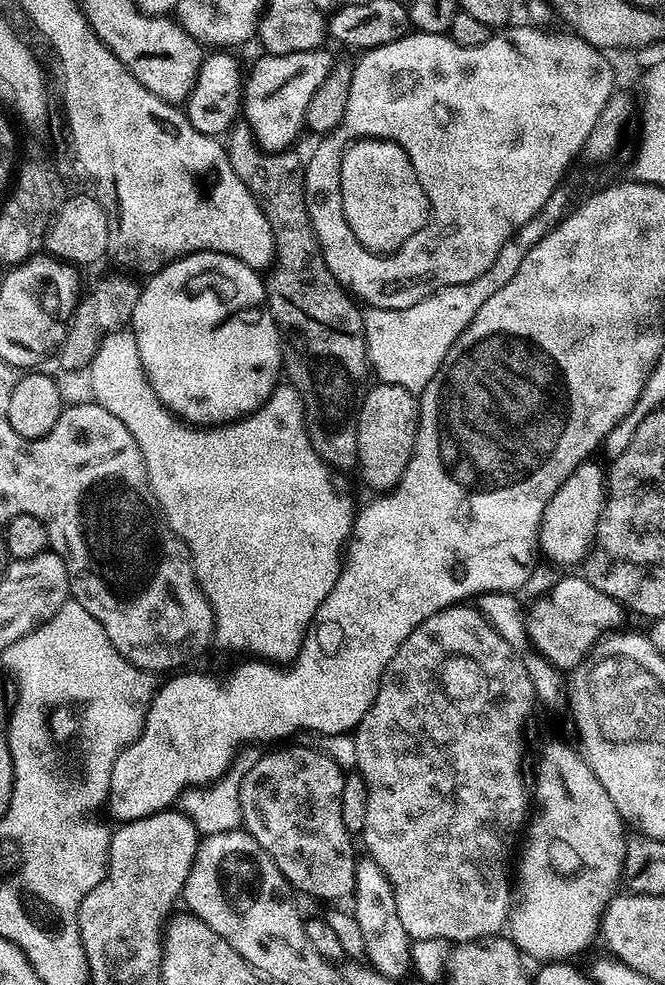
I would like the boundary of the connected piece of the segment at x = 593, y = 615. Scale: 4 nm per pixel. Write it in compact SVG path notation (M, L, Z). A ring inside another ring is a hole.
M564 574L564 576L555 581L552 587L542 596L537 596L531 601L532 605L526 608L526 636L537 653L543 659L548 660L556 668L561 670L571 670L576 668L584 661L584 657L591 651L596 641L600 639L602 634L609 633L611 630L617 629L620 619L626 616L625 609L620 607L620 603L602 594L598 590L594 590L594 586L589 580L584 579L583 575L568 576L572 574Z

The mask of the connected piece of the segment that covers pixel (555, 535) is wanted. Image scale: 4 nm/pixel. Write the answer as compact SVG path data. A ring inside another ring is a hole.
M585 462L579 464L558 486L554 498L546 506L540 523L540 538L538 541L538 552L552 564L568 570L571 564L583 565L587 555L592 550L592 541L596 539L596 523L604 513L604 501L606 499L606 472L602 467Z

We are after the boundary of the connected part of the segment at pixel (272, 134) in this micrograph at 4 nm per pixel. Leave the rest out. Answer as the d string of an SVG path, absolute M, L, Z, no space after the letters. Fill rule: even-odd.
M323 47L314 50L302 50L298 54L278 54L270 56L261 55L261 60L256 60L252 64L252 69L247 69L244 82L244 99L242 101L242 116L246 123L252 127L252 132L256 135L265 152L283 152L291 149L296 140L296 135L304 128L304 115L306 106L310 106L310 98L314 98L314 90L326 82L326 78L331 74L334 67L334 59L328 52L324 52Z

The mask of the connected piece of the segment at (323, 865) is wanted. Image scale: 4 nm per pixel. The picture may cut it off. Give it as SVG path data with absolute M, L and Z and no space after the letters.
M280 746L275 750L261 755L255 762L254 768L250 770L244 778L242 778L240 788L241 800L241 818L243 820L243 831L250 833L258 842L258 846L262 846L262 850L266 854L270 854L272 861L278 866L278 870L282 870L282 874L292 885L297 893L305 892L308 896L317 896L320 900L328 900L324 902L337 902L347 900L355 893L356 890L356 861L358 853L352 849L353 833L346 830L346 822L342 822L342 786L346 775L345 769L339 768L334 760L331 760L319 747L316 748L284 748L288 746Z

